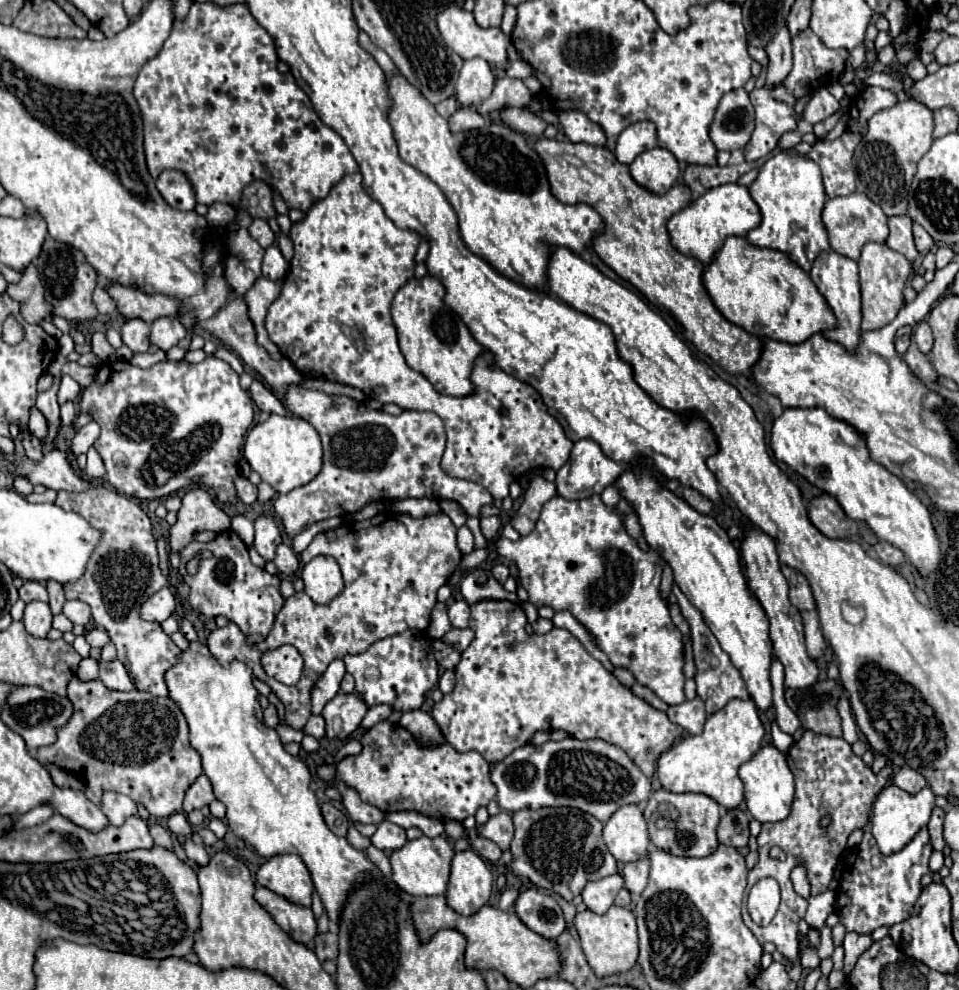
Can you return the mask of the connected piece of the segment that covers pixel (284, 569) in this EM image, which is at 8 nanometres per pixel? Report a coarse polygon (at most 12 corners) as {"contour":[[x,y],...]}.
{"contour":[[292,547],[276,549],[274,565],[282,575],[294,575],[300,559]]}

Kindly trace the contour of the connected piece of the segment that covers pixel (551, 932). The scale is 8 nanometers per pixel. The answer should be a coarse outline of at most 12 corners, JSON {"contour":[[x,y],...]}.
{"contour":[[534,889],[514,911],[528,929],[556,939],[566,929],[558,901]]}

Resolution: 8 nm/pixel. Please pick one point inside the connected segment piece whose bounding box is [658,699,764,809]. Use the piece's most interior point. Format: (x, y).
(708, 763)

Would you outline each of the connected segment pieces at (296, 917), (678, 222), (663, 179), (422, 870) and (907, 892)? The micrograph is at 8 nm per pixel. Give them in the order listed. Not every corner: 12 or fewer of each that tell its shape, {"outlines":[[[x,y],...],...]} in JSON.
{"outlines":[[[262,885],[254,899],[292,941],[314,939],[312,909],[294,905]],[[736,183],[706,191],[670,221],[680,253],[710,265],[728,237],[760,225]],[[668,149],[636,157],[630,173],[638,185],[662,195],[680,169]],[[420,837],[390,855],[392,881],[414,897],[444,895],[454,849]],[[870,829],[836,891],[848,933],[906,921],[930,871],[922,829],[882,857]]]}

